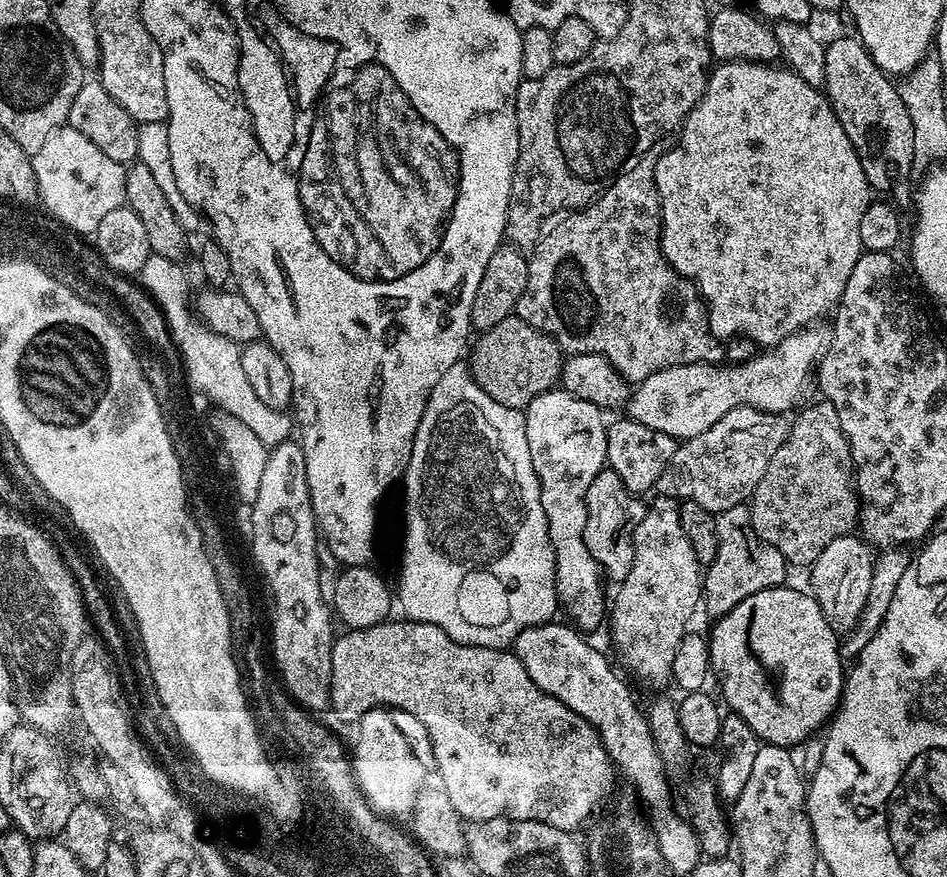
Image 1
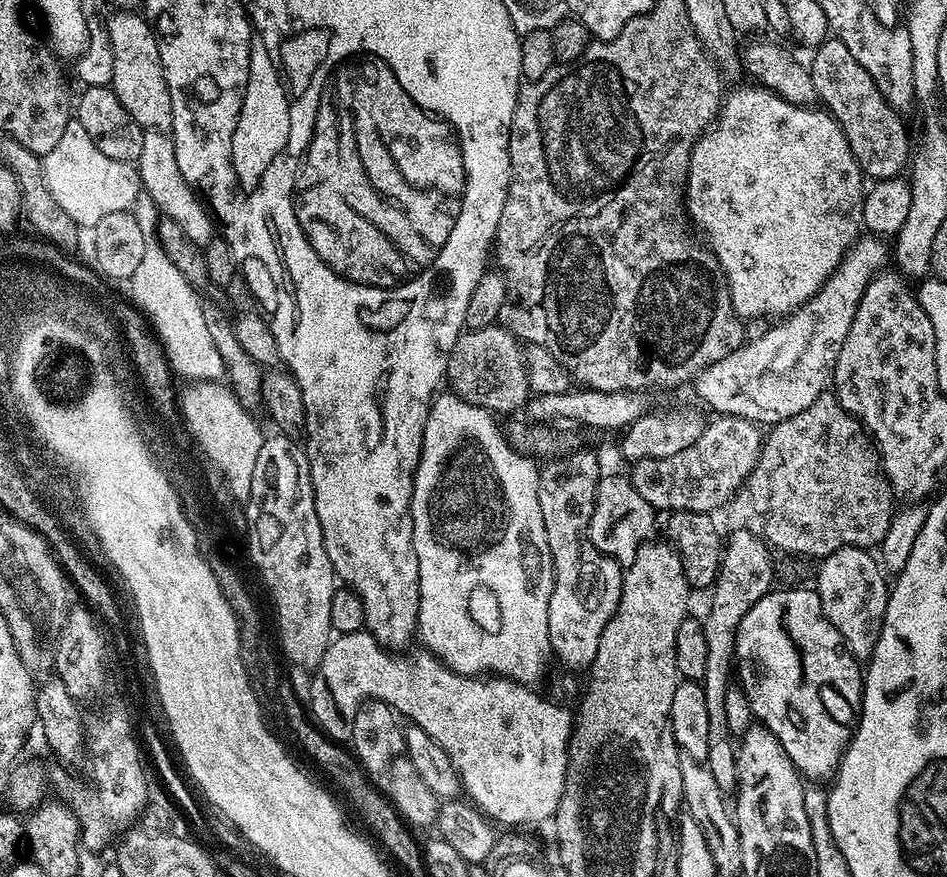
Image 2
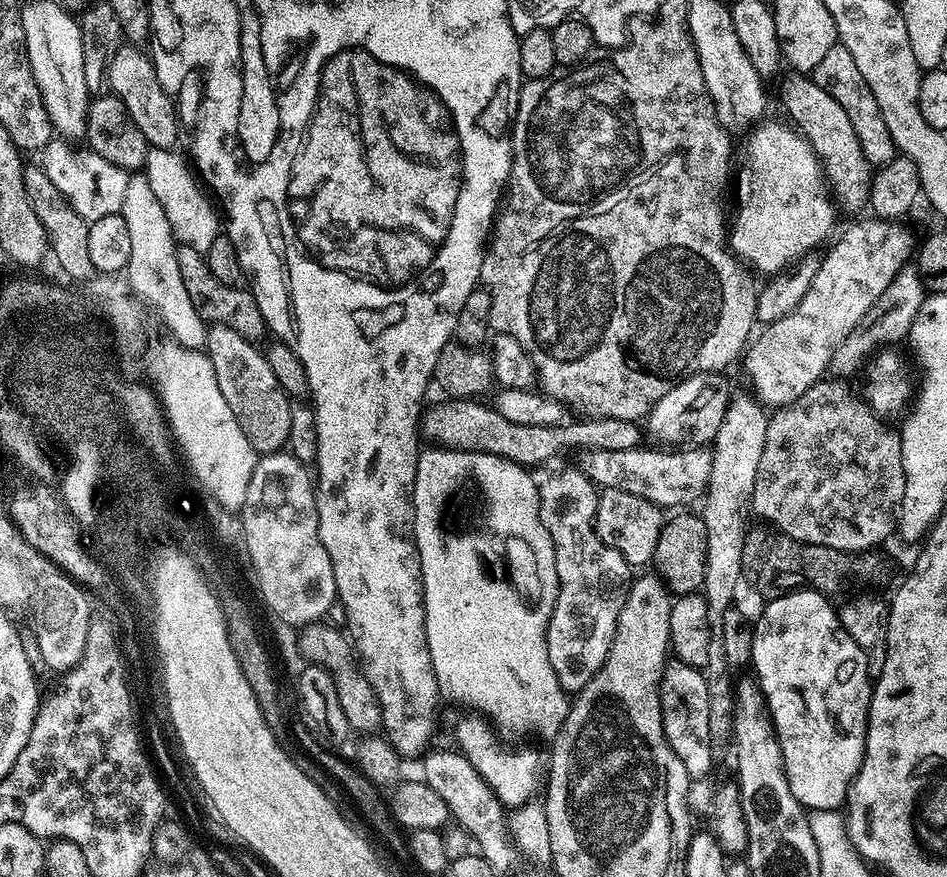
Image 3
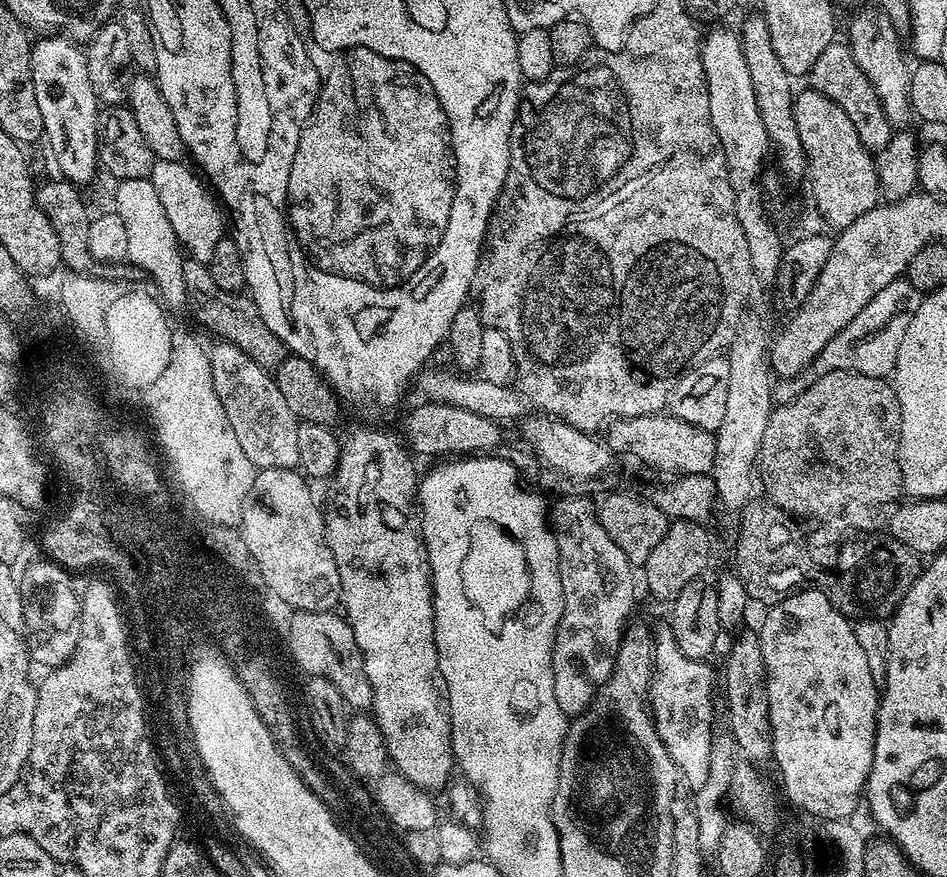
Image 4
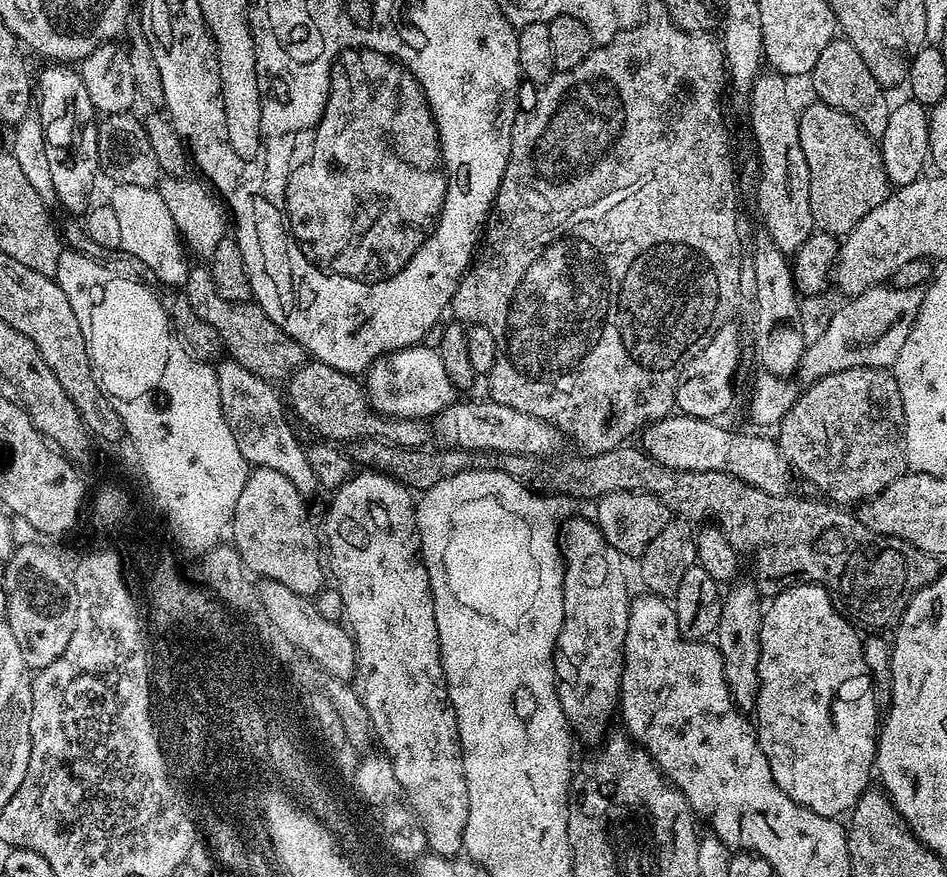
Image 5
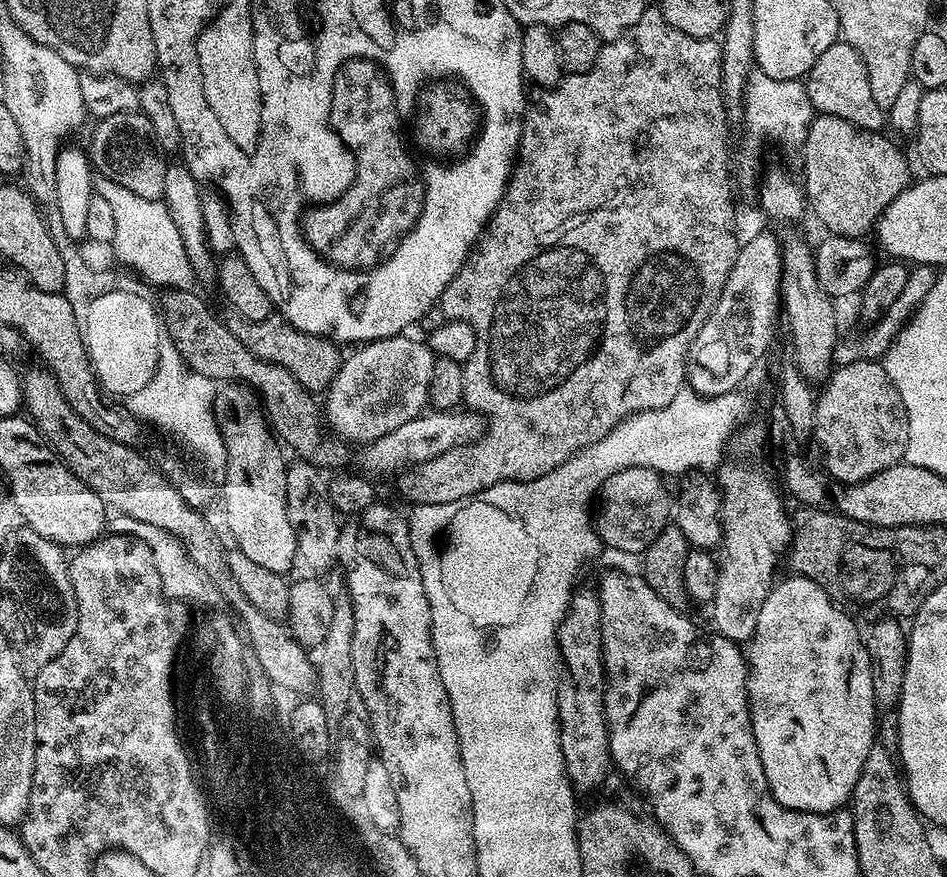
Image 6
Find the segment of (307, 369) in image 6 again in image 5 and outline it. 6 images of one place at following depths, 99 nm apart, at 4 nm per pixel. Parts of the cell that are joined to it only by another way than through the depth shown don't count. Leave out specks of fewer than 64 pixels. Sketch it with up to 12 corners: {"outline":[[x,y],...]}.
{"outline":[[207,267],[182,293],[223,351],[269,382],[306,363],[304,347],[249,301],[226,301]]}

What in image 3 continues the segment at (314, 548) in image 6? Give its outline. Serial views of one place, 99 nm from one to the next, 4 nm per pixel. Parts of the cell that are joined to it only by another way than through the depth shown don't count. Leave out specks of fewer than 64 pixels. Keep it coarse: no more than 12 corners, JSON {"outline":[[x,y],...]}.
{"outline":[[208,327],[218,387],[259,455],[281,451],[292,402],[253,341]]}

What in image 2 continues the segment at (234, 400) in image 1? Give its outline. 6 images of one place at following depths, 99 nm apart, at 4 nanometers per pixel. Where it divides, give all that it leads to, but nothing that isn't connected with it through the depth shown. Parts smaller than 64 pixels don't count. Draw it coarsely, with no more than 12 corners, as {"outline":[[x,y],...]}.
{"outline":[[130,211],[145,243],[131,303],[190,382],[223,381],[201,293],[156,243],[158,211]]}

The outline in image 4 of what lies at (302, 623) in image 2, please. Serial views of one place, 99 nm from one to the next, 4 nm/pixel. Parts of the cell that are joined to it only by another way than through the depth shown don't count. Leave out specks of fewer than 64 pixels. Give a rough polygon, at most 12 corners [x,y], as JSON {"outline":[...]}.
{"outline":[[259,469],[247,501],[267,584],[303,612],[340,579],[313,485]]}

